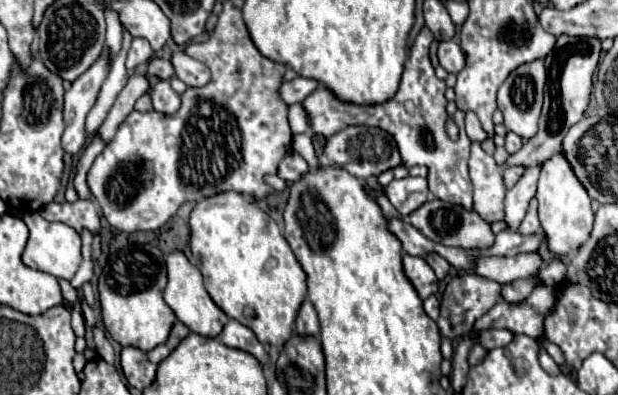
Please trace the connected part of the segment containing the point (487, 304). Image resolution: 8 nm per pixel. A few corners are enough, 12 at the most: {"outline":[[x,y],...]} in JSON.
{"outline":[[458,274],[442,294],[440,334],[462,340],[500,298],[500,284]]}

